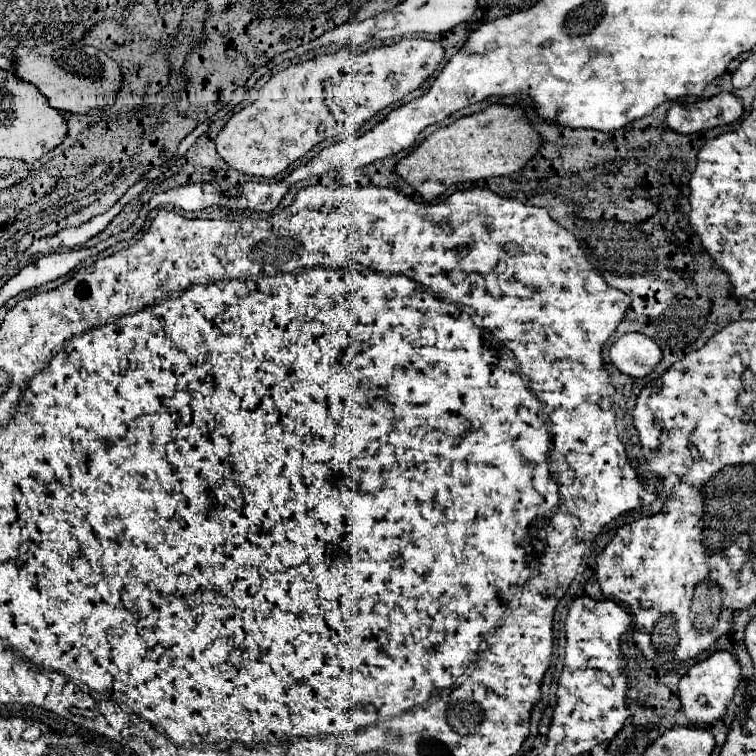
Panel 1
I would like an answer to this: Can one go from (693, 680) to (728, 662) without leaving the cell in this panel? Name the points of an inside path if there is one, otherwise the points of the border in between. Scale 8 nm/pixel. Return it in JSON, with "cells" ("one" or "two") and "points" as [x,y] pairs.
{"cells":"one","points":[[696,682]]}

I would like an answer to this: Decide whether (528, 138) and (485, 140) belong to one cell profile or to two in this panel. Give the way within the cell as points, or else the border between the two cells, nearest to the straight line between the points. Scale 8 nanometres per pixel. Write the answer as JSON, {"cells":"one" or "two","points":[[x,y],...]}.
{"cells":"one","points":[[502,143]]}

